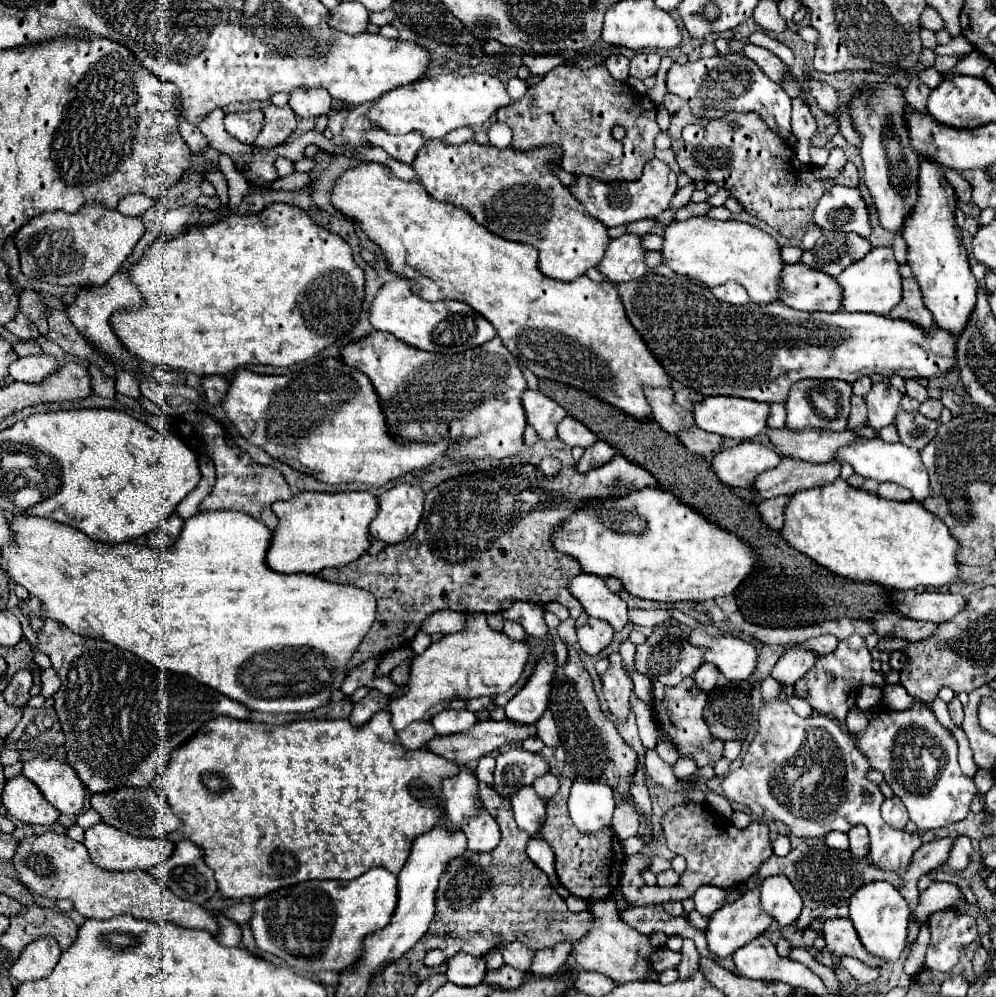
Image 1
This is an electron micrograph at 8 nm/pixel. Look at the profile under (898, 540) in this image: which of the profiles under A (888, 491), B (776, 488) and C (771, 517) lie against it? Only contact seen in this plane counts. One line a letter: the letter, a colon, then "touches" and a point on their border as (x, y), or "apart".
A: touches (893, 499)
B: touches (815, 487)
C: touches (784, 512)

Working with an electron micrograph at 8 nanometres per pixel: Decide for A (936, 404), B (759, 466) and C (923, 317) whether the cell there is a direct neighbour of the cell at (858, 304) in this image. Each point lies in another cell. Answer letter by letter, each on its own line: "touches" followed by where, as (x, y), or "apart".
A: apart
B: apart
C: touches (901, 296)

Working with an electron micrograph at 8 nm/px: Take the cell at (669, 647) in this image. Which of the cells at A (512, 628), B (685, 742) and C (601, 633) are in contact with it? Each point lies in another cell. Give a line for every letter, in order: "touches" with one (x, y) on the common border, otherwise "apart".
A: apart
B: touches (671, 685)
C: apart

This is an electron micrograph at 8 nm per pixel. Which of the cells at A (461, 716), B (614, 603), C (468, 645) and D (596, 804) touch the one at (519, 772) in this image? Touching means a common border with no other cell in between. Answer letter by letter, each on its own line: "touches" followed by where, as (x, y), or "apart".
A: apart
B: apart
C: apart
D: apart

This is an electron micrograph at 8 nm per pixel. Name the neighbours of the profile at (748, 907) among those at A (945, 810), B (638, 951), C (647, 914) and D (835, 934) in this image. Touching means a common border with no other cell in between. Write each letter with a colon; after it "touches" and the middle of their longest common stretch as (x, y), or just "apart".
A: apart
B: apart
C: touches (705, 939)
D: apart

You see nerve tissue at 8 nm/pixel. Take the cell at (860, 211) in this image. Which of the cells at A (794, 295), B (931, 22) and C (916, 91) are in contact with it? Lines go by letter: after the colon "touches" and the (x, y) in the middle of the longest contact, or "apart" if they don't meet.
A: apart
B: apart
C: apart

